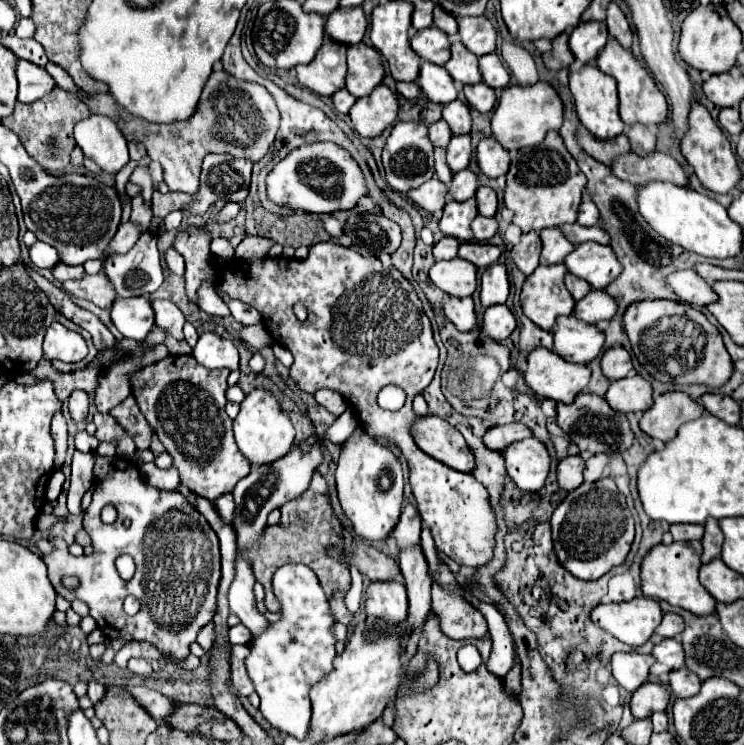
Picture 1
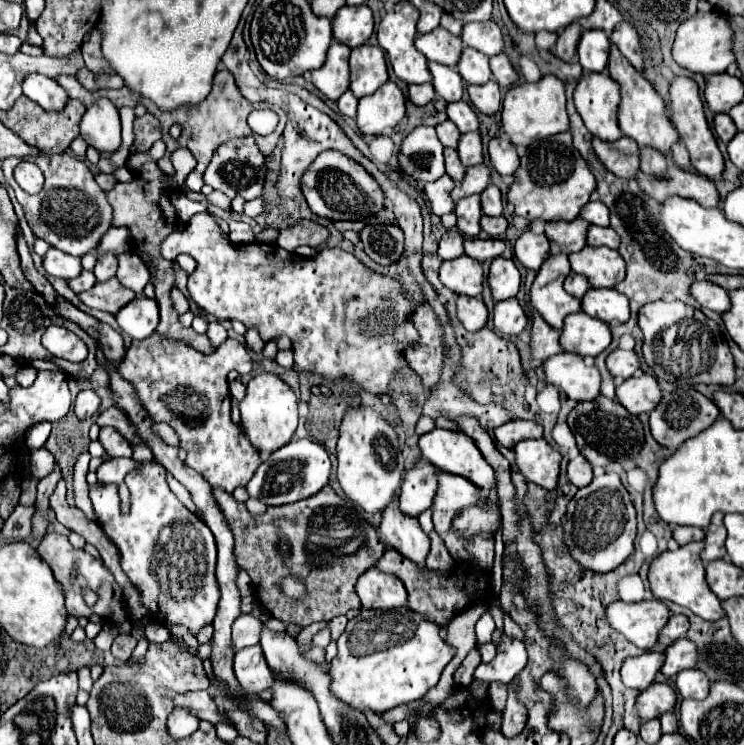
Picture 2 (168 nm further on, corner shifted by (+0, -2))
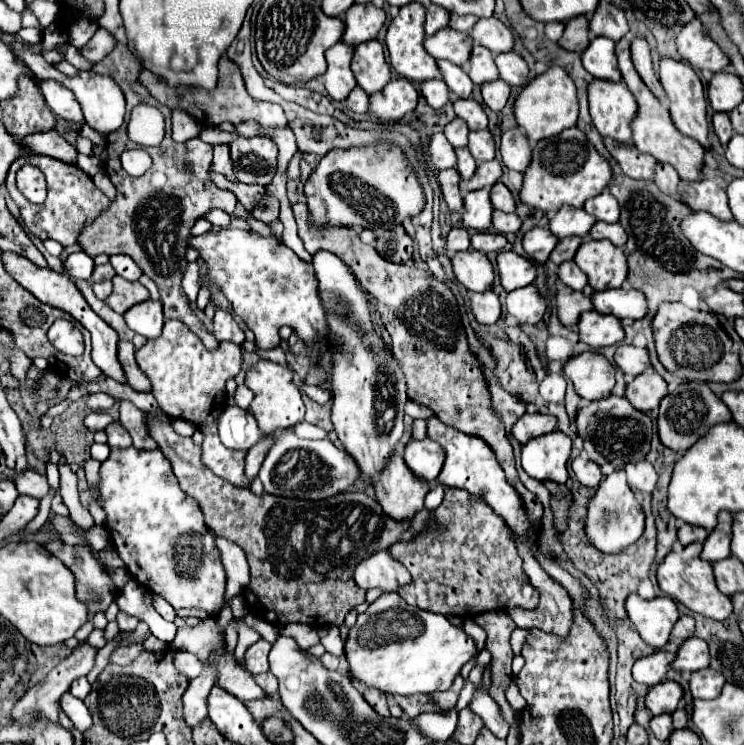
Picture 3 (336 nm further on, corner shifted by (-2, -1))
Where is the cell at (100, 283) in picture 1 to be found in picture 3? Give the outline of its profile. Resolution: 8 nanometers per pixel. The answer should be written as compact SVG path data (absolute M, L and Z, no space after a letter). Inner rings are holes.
M114 275L112 283L114 283L114 291L106 299L106 305L110 305L120 315L126 313L130 307L150 299L148 289L144 289L144 285L140 281L126 281L124 277Z

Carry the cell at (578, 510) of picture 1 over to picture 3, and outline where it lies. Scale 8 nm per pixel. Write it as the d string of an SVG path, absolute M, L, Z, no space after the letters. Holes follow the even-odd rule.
M614 471L612 475L604 477L604 481L596 487L596 495L588 505L586 533L598 549L604 549L606 553L618 553L618 551L624 551L630 543L638 541L642 531L644 531L642 505L636 501L632 489L628 487L626 473Z

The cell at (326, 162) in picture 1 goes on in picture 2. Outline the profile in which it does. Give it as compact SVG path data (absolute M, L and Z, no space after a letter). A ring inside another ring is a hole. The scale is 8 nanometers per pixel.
M326 150L318 154L308 170L300 178L302 194L310 210L328 220L362 220L378 214L384 208L384 194L376 180L366 170L338 150Z

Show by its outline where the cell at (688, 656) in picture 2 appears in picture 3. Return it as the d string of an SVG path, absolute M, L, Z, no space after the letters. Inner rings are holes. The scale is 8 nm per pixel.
M690 637L680 645L676 661L672 663L672 669L678 673L682 673L682 671L694 673L708 665L710 665L710 653L708 653L706 641L698 639L698 637Z

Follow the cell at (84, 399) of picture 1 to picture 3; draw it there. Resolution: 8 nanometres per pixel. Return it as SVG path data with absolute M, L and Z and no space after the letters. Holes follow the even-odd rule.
M94 393L94 395L90 395L88 399L86 399L86 403L88 403L88 407L92 409L92 411L108 411L112 405L114 405L114 397L110 397L108 393Z

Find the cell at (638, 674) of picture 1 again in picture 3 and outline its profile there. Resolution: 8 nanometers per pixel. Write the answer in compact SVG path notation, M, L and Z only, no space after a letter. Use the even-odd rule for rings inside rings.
M654 651L652 655L646 655L646 657L642 657L642 659L638 659L634 663L632 677L638 683L644 683L648 687L654 687L654 685L658 685L660 681L666 679L666 671L668 671L668 667L670 667L670 663L674 659L676 659L674 653Z

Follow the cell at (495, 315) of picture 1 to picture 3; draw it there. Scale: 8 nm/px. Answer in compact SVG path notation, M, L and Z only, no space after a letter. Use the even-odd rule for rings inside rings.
M528 285L508 293L506 309L512 317L516 317L518 323L524 325L524 323L538 323L544 317L548 305L542 293L534 285Z

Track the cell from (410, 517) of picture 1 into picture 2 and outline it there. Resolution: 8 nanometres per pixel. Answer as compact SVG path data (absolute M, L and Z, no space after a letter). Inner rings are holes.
M416 462L410 472L404 474L400 492L400 510L410 518L418 518L432 506L432 494L436 492L434 466L430 462Z

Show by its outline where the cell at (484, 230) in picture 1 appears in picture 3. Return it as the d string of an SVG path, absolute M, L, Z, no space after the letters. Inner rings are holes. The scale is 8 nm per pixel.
M494 211L494 215L492 215L492 227L494 227L494 231L496 233L508 233L508 231L512 231L512 233L518 233L518 229L520 229L520 225L522 225L522 221L520 221L520 217L516 215L516 213L502 213L502 211Z

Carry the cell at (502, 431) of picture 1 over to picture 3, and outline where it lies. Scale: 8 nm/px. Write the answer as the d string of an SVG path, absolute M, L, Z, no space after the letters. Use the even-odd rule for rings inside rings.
M526 413L518 419L518 423L512 427L512 435L524 445L530 439L538 435L546 435L556 429L556 417L554 415L542 415L542 413Z

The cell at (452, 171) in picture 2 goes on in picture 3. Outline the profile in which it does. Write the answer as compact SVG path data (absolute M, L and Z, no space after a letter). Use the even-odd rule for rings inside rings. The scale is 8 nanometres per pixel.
M462 147L462 149L456 149L456 155L458 155L458 173L462 179L470 179L476 171L476 161L474 157L470 155L468 147Z

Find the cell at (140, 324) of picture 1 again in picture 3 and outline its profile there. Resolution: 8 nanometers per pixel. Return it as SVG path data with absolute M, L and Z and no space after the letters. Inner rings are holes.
M144 301L134 305L124 313L128 327L146 339L156 339L162 333L164 317L162 317L162 303L160 301Z

